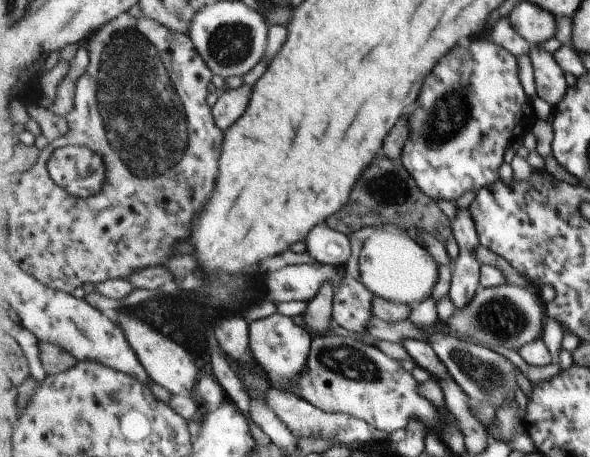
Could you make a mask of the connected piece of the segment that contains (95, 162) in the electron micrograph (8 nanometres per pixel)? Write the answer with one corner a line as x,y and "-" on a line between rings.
66,145
48,161
52,180
76,198
90,198
104,188
106,163
98,152
84,145

